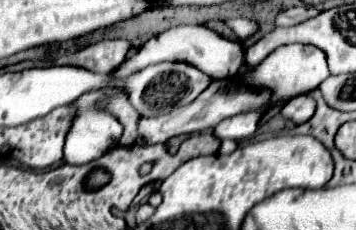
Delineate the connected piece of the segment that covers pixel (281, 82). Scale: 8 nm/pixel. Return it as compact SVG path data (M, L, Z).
M295 43L295 45L283 45L275 49L263 63L255 65L245 75L241 75L239 81L251 89L271 89L273 99L277 103L281 99L293 99L297 95L317 89L327 77L331 77L331 71L329 71L325 53L319 47Z

